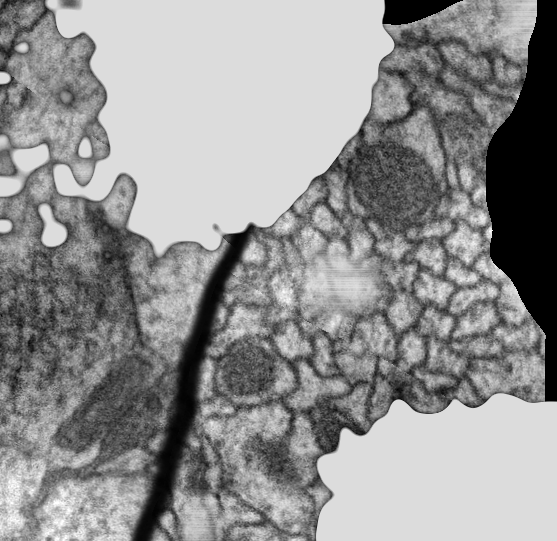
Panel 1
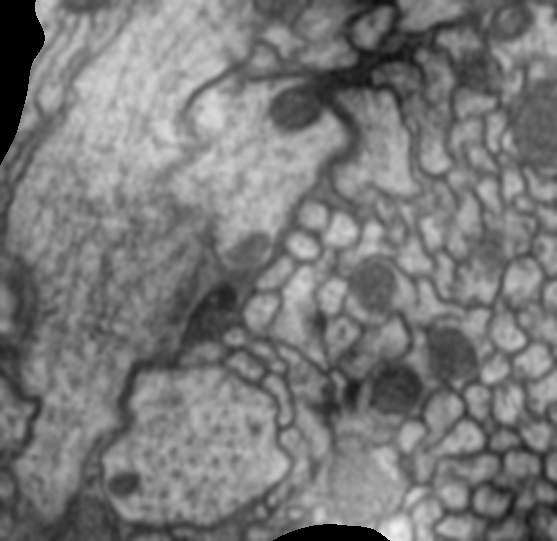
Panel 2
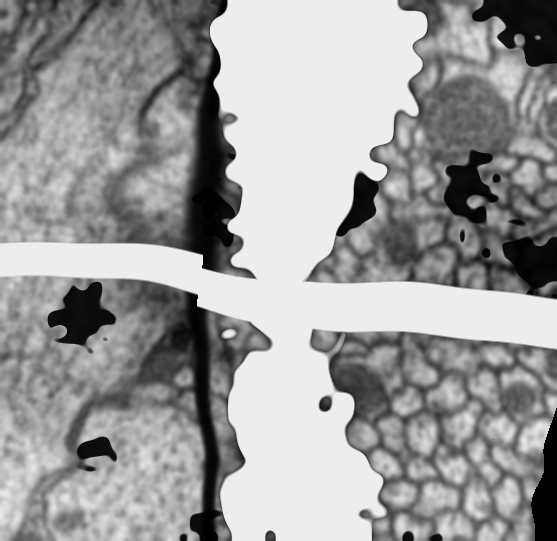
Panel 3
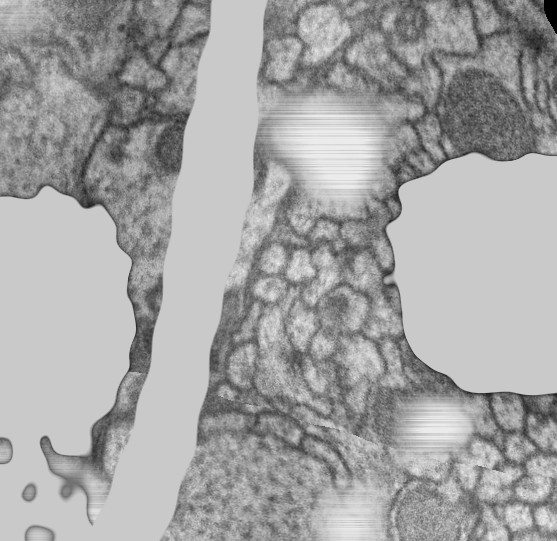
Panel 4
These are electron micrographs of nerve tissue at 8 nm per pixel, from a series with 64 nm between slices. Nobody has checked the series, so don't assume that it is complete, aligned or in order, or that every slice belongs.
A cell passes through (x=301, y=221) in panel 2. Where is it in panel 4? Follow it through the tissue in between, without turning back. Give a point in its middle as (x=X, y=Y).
(x=273, y=258)

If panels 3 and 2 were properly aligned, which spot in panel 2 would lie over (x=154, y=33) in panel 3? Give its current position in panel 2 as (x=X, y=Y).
(x=198, y=38)

